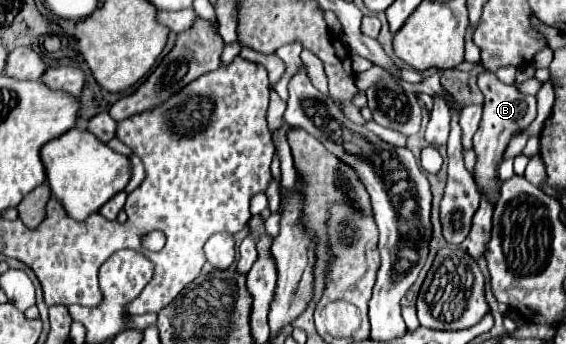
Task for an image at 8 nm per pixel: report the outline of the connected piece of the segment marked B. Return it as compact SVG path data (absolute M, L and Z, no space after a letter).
M526 65L526 67L518 69L516 71L516 81L512 85L500 83L494 73L478 75L478 87L484 93L484 115L482 115L478 131L474 133L474 149L476 149L476 155L478 155L474 177L486 189L486 193L492 201L496 201L496 197L498 197L498 185L494 185L496 163L500 161L500 157L502 157L504 149L508 147L508 141L514 137L514 133L518 129L528 127L536 117L536 97L524 95L518 89L518 85L524 83L526 79L530 79L530 77L534 77L534 67L532 65Z

